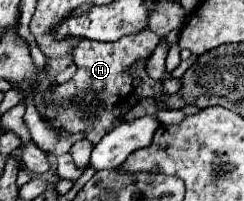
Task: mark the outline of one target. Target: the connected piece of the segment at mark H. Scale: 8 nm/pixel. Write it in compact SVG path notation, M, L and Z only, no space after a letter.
M145 29L141 33L121 37L113 43L97 43L97 41L81 41L73 49L73 63L77 65L77 73L71 81L55 85L49 95L45 95L45 111L51 127L65 129L67 133L83 133L91 145L97 145L103 135L107 135L115 127L115 113L113 109L123 103L129 93L133 93L133 77L131 67L147 59L157 43L161 41L159 35Z

